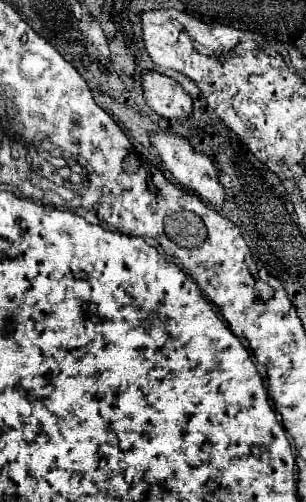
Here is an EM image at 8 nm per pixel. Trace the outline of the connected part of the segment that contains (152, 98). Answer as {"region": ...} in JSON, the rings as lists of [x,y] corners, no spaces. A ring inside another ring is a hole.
{"region":[[[142,72],[142,90],[146,104],[164,118],[188,118],[192,114],[192,98],[172,78],[160,72]]]}

